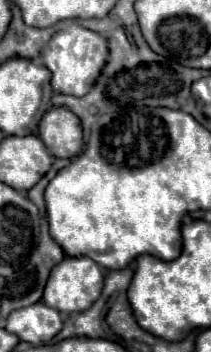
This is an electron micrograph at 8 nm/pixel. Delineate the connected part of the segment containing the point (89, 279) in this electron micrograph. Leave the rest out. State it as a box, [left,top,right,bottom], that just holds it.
[44,257,104,313]

